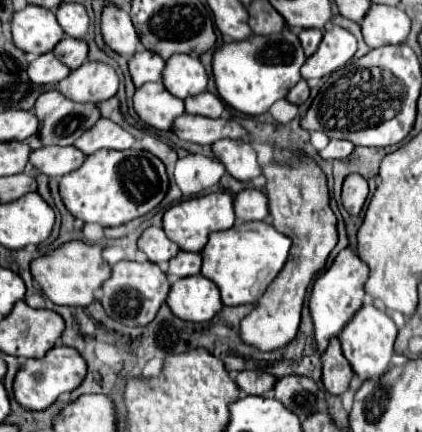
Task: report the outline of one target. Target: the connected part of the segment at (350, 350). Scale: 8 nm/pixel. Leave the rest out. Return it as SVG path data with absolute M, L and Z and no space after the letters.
M365 303L339 335L343 355L347 357L355 375L361 381L379 379L391 369L391 357L395 355L395 339L397 339L395 323L391 321L391 317L385 311L377 309L373 303Z

